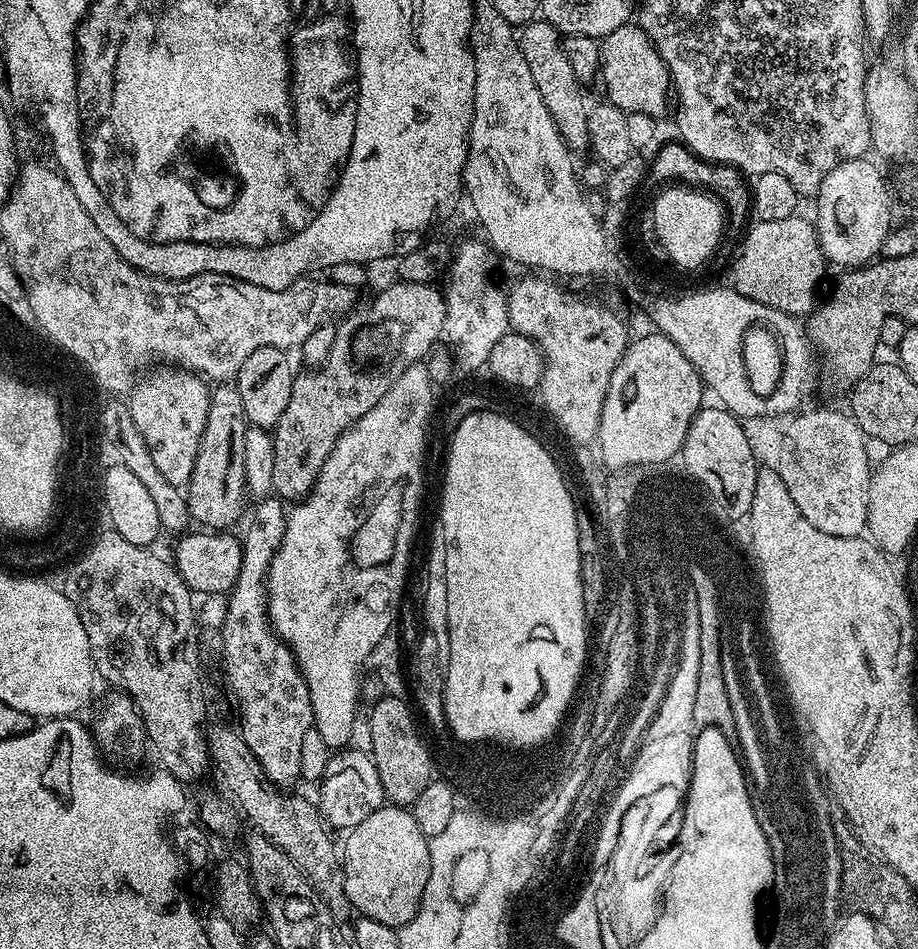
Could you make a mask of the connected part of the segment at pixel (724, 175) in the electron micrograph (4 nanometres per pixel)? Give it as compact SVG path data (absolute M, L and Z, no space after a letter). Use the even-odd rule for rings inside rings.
M675 143L657 150L652 165L649 166L648 170L646 169L647 183L661 183L660 185L663 185L665 182L679 182L681 185L711 194L726 213L727 231L729 228L732 232L743 233L749 223L752 210L752 193L745 173L738 168L731 168L729 164L713 164L710 160L696 156L688 148L685 148L683 143ZM663 180L668 181L663 182Z

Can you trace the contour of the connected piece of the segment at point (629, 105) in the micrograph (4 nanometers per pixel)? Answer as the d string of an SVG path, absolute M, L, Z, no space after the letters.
M636 22L618 26L618 30L603 37L599 79L604 80L607 103L627 113L644 113L653 118L659 118L665 112L672 92L671 76L664 59L658 54L652 39Z

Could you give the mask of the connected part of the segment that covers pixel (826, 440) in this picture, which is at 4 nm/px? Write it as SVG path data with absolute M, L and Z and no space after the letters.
M812 408L809 412L803 412L793 415L790 419L790 431L782 440L782 458L778 458L775 469L780 472L786 489L790 490L795 505L811 525L835 536L861 535L868 527L868 484L872 481L873 474L870 464L868 468L865 434L847 411Z

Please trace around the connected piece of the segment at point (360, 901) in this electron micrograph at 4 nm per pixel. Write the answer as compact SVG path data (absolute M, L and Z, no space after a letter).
M383 806L374 810L368 818L354 826L342 840L342 863L344 865L344 885L346 898L357 913L366 918L374 918L374 922L382 922L382 926L390 926L397 930L411 922L420 908L422 894L426 890L426 882L430 878L429 837L418 830L418 822L414 822L411 811L404 806Z

